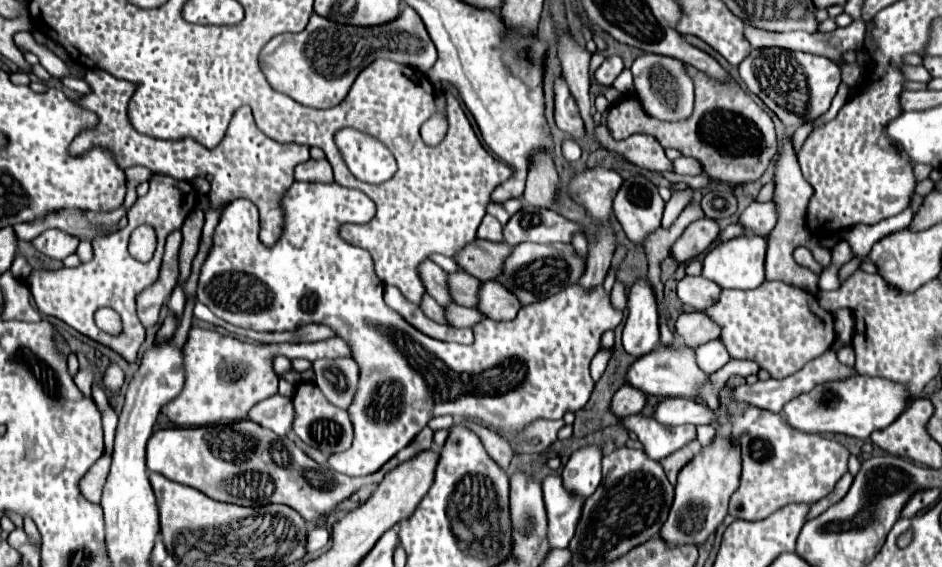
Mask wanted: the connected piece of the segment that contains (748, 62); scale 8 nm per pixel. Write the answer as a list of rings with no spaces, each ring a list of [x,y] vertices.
[[[782,48],[752,50],[750,56],[738,66],[738,70],[746,88],[756,94],[790,130],[796,130],[800,124],[822,116],[830,108],[830,102],[840,84],[840,66],[830,58],[788,52]]]

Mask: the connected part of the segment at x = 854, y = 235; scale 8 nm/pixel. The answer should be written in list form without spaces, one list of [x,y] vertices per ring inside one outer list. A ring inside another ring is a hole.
[[[908,204],[906,210],[902,210],[898,216],[886,218],[886,220],[874,224],[874,226],[862,226],[862,224],[858,224],[858,226],[848,228],[848,230],[844,232],[844,240],[852,246],[856,258],[858,258],[858,260],[864,260],[866,254],[870,252],[870,248],[872,248],[878,240],[886,238],[888,234],[892,234],[892,232],[896,232],[896,230],[900,232],[900,230],[908,228],[910,222],[912,222],[912,216],[914,216],[914,212],[912,212],[912,208],[910,208],[910,204]]]

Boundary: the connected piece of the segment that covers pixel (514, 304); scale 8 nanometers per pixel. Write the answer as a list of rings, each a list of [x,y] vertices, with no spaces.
[[[492,280],[482,282],[482,292],[478,292],[478,298],[478,310],[490,320],[514,320],[520,310],[520,304],[512,292]]]

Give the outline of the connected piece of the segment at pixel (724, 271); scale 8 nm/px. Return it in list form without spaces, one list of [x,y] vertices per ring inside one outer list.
[[[736,236],[732,240],[716,244],[708,250],[702,262],[702,276],[720,284],[722,288],[758,288],[764,282],[764,256],[766,256],[766,238],[760,236]]]

